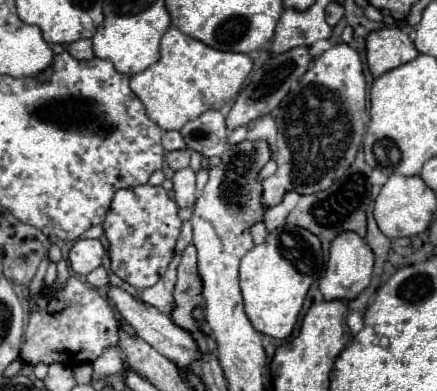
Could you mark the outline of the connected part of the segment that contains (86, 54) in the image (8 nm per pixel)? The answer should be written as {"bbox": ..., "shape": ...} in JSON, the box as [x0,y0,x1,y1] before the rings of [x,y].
{"bbox":[67,40,93,60],"shape":[[[77,40],[73,44],[67,46],[69,54],[77,60],[91,60],[93,58],[93,48],[91,48],[91,40]]]}

